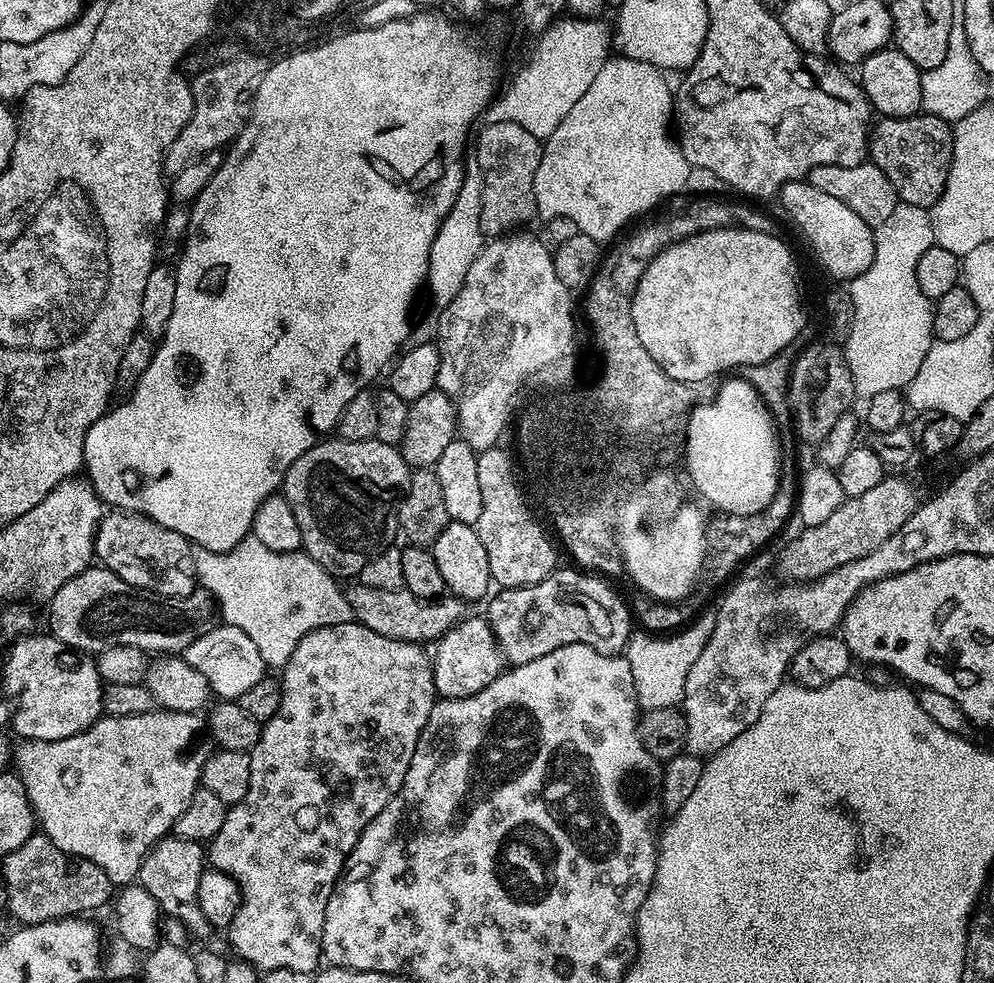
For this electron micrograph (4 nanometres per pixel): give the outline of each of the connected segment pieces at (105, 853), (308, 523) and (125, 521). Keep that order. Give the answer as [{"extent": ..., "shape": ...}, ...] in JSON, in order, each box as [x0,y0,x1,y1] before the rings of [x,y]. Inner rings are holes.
[{"extent":[14,710,210,886],"shape":[[[153,710],[141,716],[104,716],[95,720],[86,730],[82,730],[70,738],[24,740],[21,743],[21,748],[17,747],[14,752],[14,772],[24,784],[35,819],[38,821],[39,831],[48,836],[50,842],[54,842],[54,846],[58,846],[58,850],[78,858],[86,858],[90,862],[94,862],[94,866],[106,870],[113,885],[127,886],[139,877],[140,867],[149,850],[175,829],[182,810],[186,810],[186,806],[190,806],[190,798],[194,798],[197,788],[201,787],[200,775],[204,769],[204,763],[207,762],[210,755],[208,744],[210,745],[210,740],[206,735],[205,721],[199,715],[191,712]]]},{"extent":[282,438,412,578],"shape":[[[324,438],[306,450],[286,470],[282,485],[282,494],[302,532],[305,555],[337,578],[357,577],[366,562],[397,536],[396,510],[412,473],[397,445],[375,438]]]},{"extent":[94,510,197,598],"shape":[[[112,510],[109,513],[96,530],[94,556],[103,567],[137,586],[144,586],[152,576],[151,591],[160,598],[189,596],[197,591],[196,552],[192,541],[139,512]]]}]

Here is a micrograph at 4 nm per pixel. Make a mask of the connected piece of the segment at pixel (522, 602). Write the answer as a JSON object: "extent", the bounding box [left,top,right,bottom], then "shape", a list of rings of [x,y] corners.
{"extent":[486,567,634,665],"shape":[[[575,567],[563,568],[550,573],[542,582],[525,588],[500,588],[497,596],[493,595],[487,601],[487,604],[489,603],[486,609],[488,624],[496,635],[501,656],[509,665],[534,662],[534,658],[542,658],[562,646],[571,644],[588,644],[594,650],[607,656],[615,656],[625,651],[634,628],[632,628],[632,620],[628,617],[628,608],[624,605],[623,598],[604,581],[607,579],[599,575],[589,574]]]}

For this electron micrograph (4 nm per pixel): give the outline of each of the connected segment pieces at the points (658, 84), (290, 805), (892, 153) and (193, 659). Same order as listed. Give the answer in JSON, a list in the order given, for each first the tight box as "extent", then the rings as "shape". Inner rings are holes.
[{"extent":[534,55,690,242],"shape":[[[621,55],[609,58],[598,70],[586,94],[562,118],[558,130],[543,141],[542,162],[538,162],[538,174],[534,174],[536,216],[541,221],[559,216],[570,218],[580,235],[608,242],[623,224],[687,186],[690,165],[674,135],[674,92],[671,87],[668,89],[664,76],[652,64]]]},{"extent":[206,622,438,904],"shape":[[[359,622],[319,628],[300,639],[294,654],[282,669],[280,708],[274,718],[263,721],[258,742],[250,753],[250,790],[246,790],[246,798],[242,798],[242,802],[229,807],[226,822],[222,822],[222,830],[218,830],[206,848],[207,863],[220,872],[230,874],[240,883],[240,904],[246,904],[246,898],[258,898],[260,888],[274,888],[274,878],[280,882],[310,882],[310,888],[314,882],[316,888],[331,890],[339,882],[344,872],[344,863],[348,861],[349,854],[366,826],[370,826],[370,822],[382,814],[386,802],[390,802],[390,798],[394,798],[394,794],[398,794],[404,785],[406,770],[410,770],[410,758],[414,758],[418,738],[430,718],[432,705],[438,699],[436,683],[432,677],[432,661],[429,653],[424,653],[424,650],[419,644],[374,634],[374,630]]]},{"extent":[868,114,953,209],"shape":[[[917,114],[915,116],[893,116],[891,118],[880,118],[875,121],[874,127],[870,132],[870,139],[868,141],[868,156],[870,157],[871,163],[876,164],[878,166],[878,170],[882,170],[882,174],[886,174],[886,178],[890,178],[890,182],[894,186],[896,198],[899,203],[931,209],[935,203],[938,202],[939,196],[943,193],[943,188],[946,186],[948,171],[951,168],[952,138],[953,125],[949,123],[949,121],[943,120],[940,117]]]},{"extent":[182,623,266,701],"shape":[[[225,623],[209,628],[197,640],[190,642],[190,646],[182,653],[182,659],[202,673],[202,678],[206,678],[220,700],[239,701],[240,696],[246,694],[250,686],[254,686],[254,682],[263,680],[266,676],[264,659],[262,654],[258,654],[258,646],[254,646],[250,634],[238,626]]]}]

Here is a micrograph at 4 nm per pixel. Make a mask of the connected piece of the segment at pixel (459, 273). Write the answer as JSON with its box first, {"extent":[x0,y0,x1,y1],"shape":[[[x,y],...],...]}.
{"extent":[426,162,486,302],"shape":[[[468,162],[464,165],[462,186],[458,190],[458,198],[454,198],[454,206],[450,206],[450,214],[440,223],[438,234],[430,246],[428,255],[428,271],[426,284],[432,287],[432,296],[439,302],[452,300],[462,290],[466,282],[466,274],[470,274],[470,266],[474,266],[474,258],[478,258],[480,249],[486,243],[482,230],[480,215],[482,214],[482,198],[480,197],[480,165]]]}

